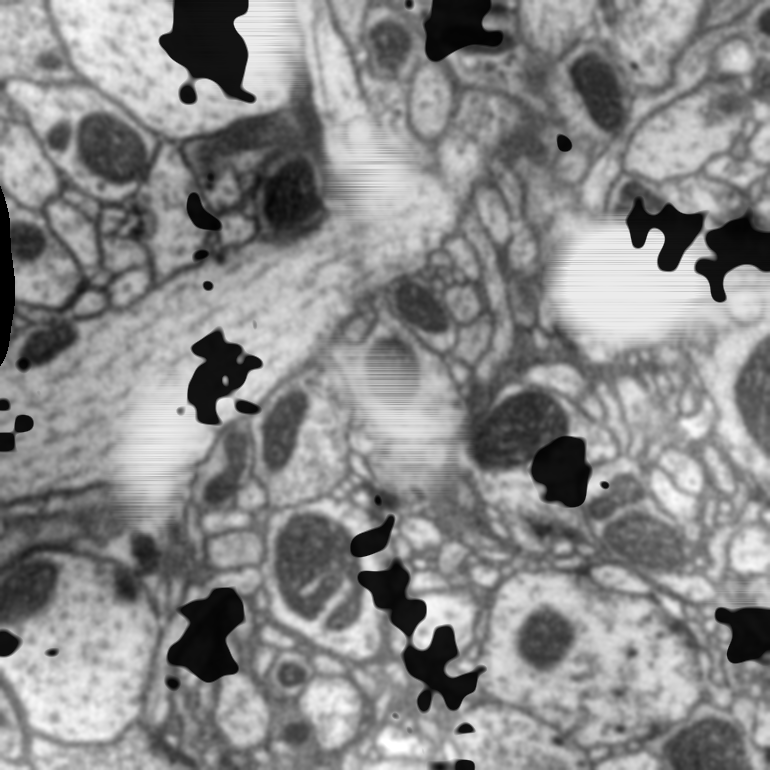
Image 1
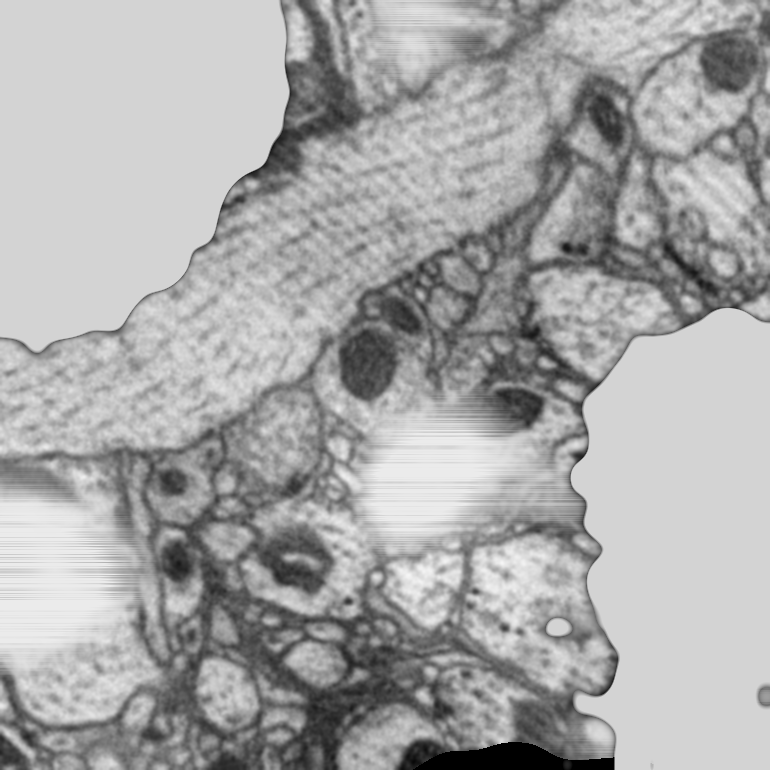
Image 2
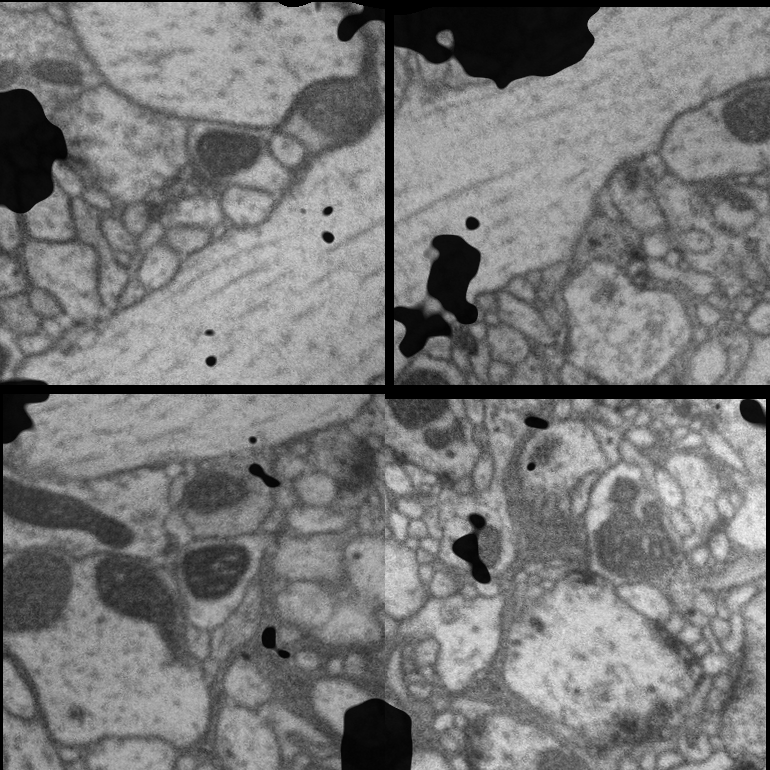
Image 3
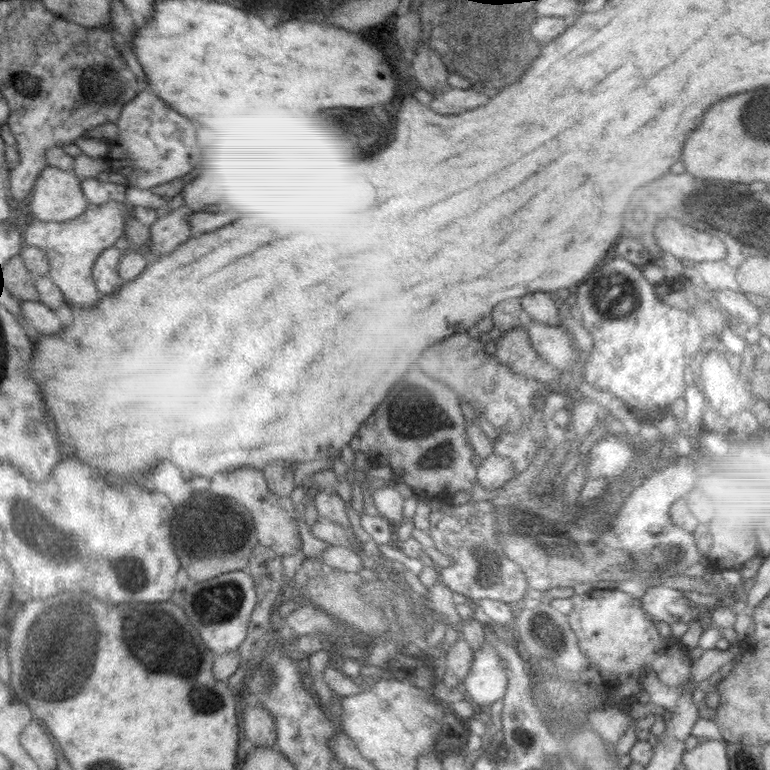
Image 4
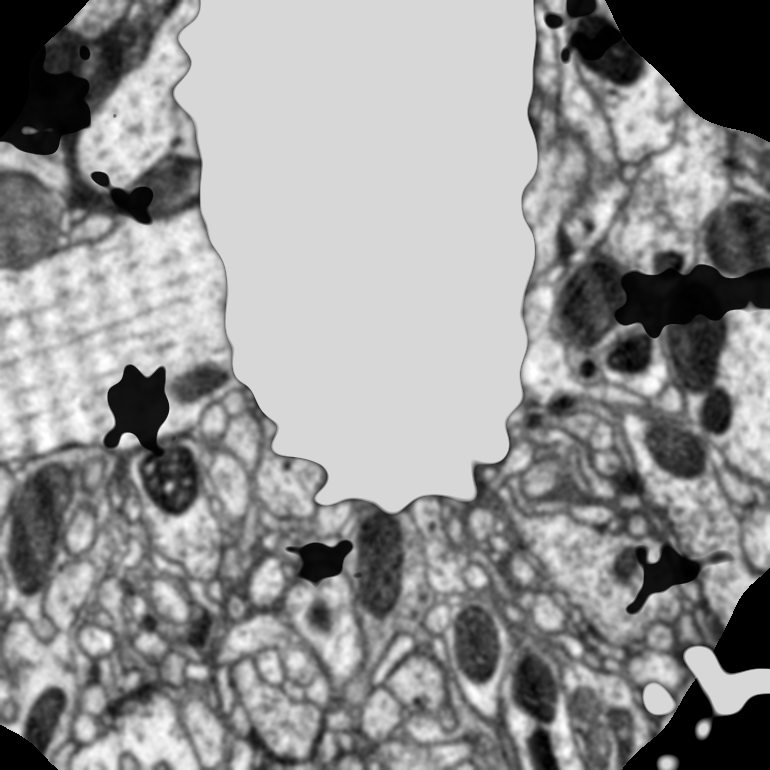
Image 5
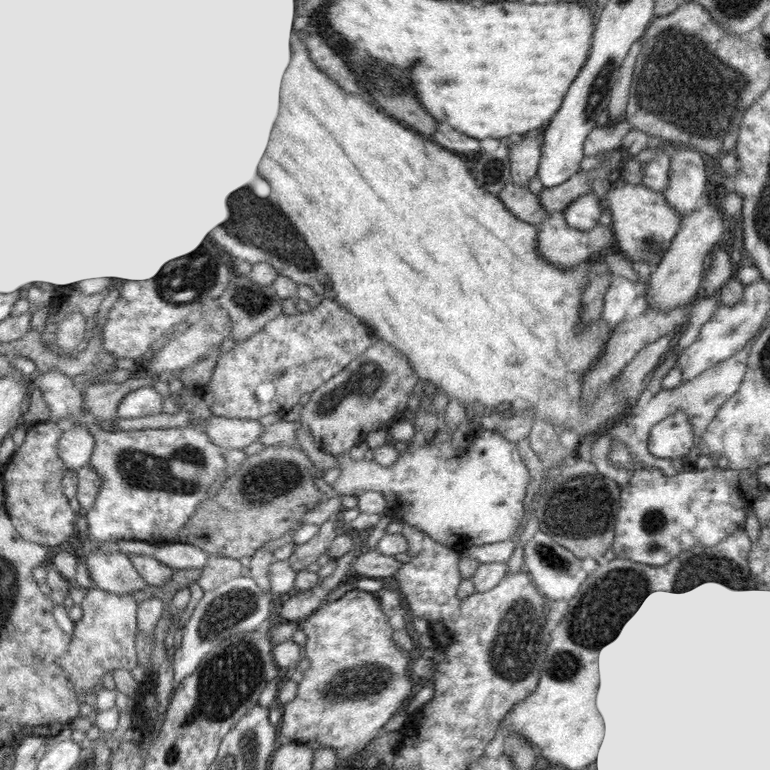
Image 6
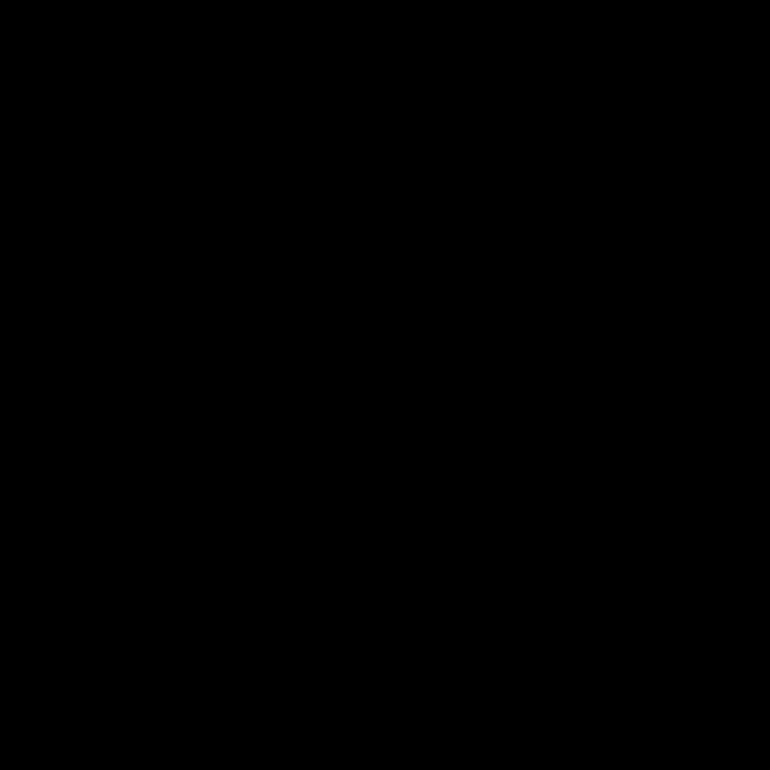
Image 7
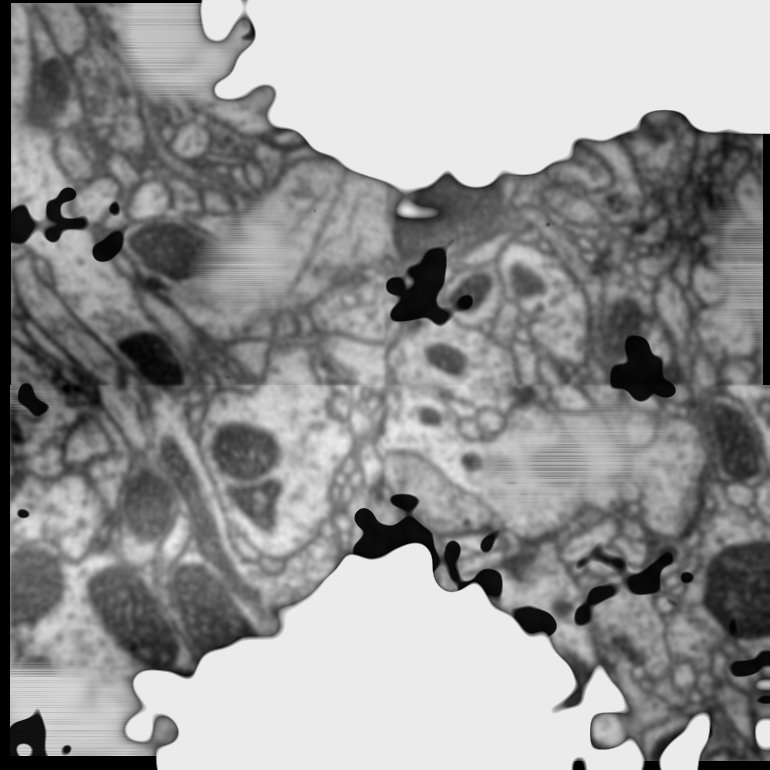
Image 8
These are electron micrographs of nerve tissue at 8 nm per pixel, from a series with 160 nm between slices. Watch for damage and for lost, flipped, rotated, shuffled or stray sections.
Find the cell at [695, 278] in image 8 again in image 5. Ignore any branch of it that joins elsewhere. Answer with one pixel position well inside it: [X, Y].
[98, 641]

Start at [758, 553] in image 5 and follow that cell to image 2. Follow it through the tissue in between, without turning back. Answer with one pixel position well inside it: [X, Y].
[227, 697]

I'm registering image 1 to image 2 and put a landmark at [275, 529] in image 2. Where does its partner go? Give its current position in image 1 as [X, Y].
[305, 540]

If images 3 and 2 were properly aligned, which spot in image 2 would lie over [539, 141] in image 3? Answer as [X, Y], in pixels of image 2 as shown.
[521, 100]

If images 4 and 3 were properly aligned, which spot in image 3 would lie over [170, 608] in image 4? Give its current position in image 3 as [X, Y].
[158, 566]

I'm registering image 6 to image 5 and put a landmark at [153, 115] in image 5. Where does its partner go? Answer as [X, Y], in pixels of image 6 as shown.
[459, 51]

